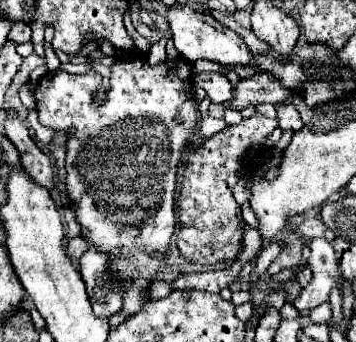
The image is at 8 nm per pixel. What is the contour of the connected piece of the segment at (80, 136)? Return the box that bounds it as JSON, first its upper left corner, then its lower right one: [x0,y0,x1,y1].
[35,50,199,316]

